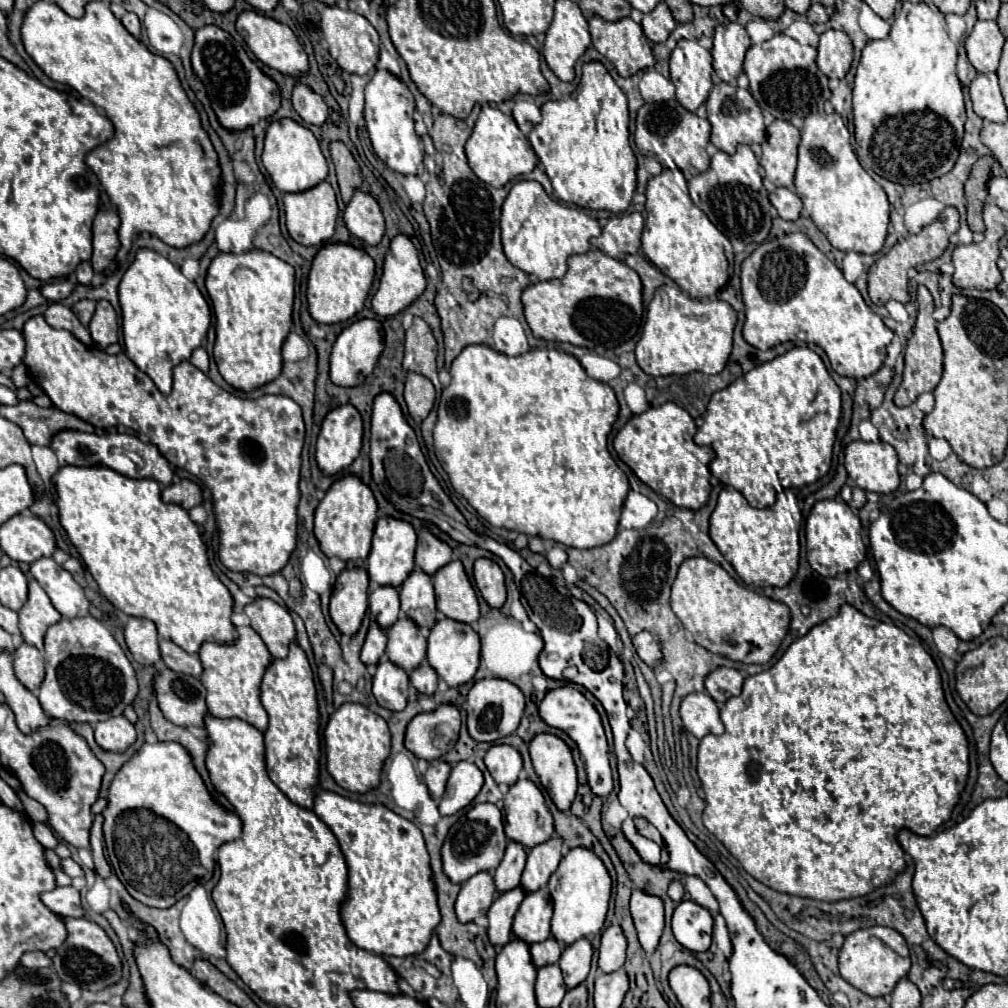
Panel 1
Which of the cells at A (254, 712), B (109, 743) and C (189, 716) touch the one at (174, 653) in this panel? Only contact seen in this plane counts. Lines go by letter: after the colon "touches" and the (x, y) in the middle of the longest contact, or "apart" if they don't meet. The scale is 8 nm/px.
A: touches (201, 664)
B: apart
C: touches (183, 673)

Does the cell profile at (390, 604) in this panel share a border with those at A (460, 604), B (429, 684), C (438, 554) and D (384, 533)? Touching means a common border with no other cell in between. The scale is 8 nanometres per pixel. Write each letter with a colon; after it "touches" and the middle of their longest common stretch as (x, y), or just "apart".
A: apart
B: apart
C: apart
D: touches (388, 584)

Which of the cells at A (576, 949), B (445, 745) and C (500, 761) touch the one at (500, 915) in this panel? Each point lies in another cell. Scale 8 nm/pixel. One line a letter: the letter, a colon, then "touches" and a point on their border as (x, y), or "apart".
A: apart
B: apart
C: apart

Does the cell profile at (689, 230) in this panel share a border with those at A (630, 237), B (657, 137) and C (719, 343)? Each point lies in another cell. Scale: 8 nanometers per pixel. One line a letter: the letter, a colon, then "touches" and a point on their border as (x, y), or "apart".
A: touches (642, 231)
B: touches (675, 169)
C: touches (689, 295)

